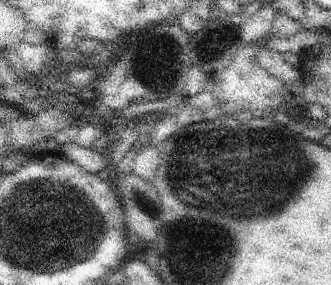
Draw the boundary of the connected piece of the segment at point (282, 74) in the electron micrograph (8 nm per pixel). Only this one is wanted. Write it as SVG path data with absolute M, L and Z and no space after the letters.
M260 48L256 52L256 62L272 76L276 76L280 82L284 82L284 88L290 90L290 94L294 98L300 96L300 74L298 70L290 68L284 60L282 60L282 54L274 52L274 50L268 50L268 48Z

